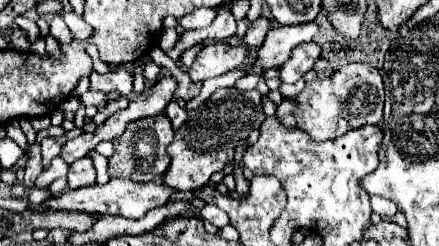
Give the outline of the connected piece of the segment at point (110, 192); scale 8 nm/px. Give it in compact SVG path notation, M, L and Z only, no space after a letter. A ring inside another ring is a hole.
M164 174L156 176L156 180L146 182L146 184L136 184L130 180L120 180L112 178L108 184L92 184L84 186L78 190L64 190L60 196L52 196L46 204L44 210L80 210L80 212L92 212L92 214L112 214L112 216L124 216L124 218L142 218L148 210L162 206L170 200L174 192L164 188Z

